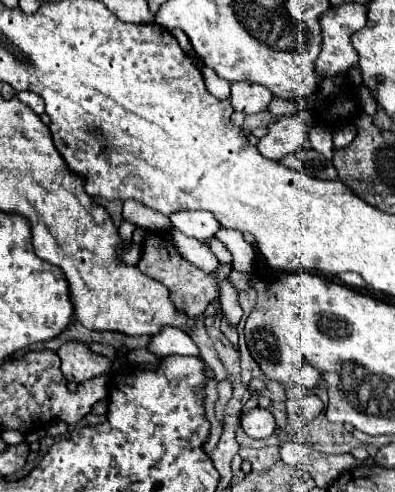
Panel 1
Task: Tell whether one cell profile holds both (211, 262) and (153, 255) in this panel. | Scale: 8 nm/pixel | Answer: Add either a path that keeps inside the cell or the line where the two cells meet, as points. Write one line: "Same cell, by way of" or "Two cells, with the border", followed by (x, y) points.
Two cells, with the border (167, 232), (175, 245), (175, 250), (183, 258), (186, 258), (191, 264), (198, 266), (201, 270), (205, 270), (205, 272), (218, 272)

